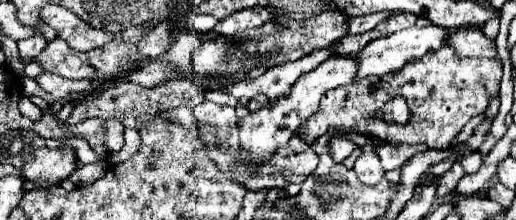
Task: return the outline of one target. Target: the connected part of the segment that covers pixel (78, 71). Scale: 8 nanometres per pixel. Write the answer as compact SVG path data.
M54 38L52 42L48 42L48 46L30 60L24 60L24 64L36 60L38 64L42 64L44 70L48 72L56 72L64 78L92 78L96 76L96 72L92 72L92 66L88 64L88 56L82 52L72 52L72 48L68 48L64 44L64 40Z

